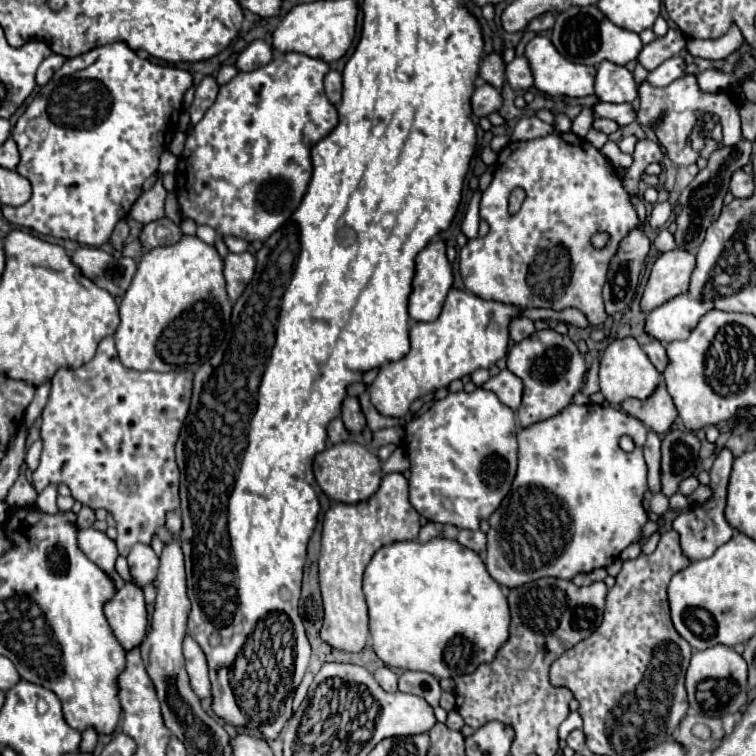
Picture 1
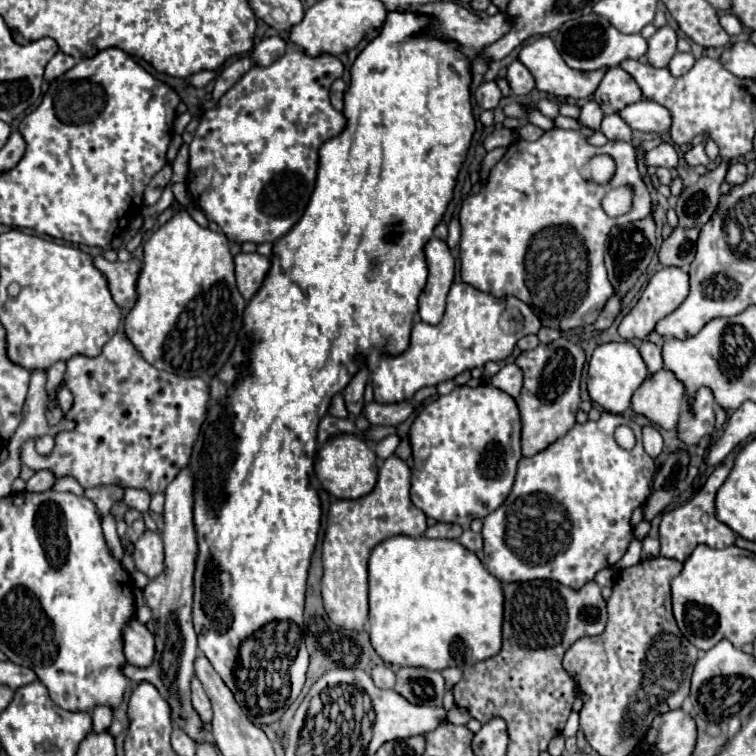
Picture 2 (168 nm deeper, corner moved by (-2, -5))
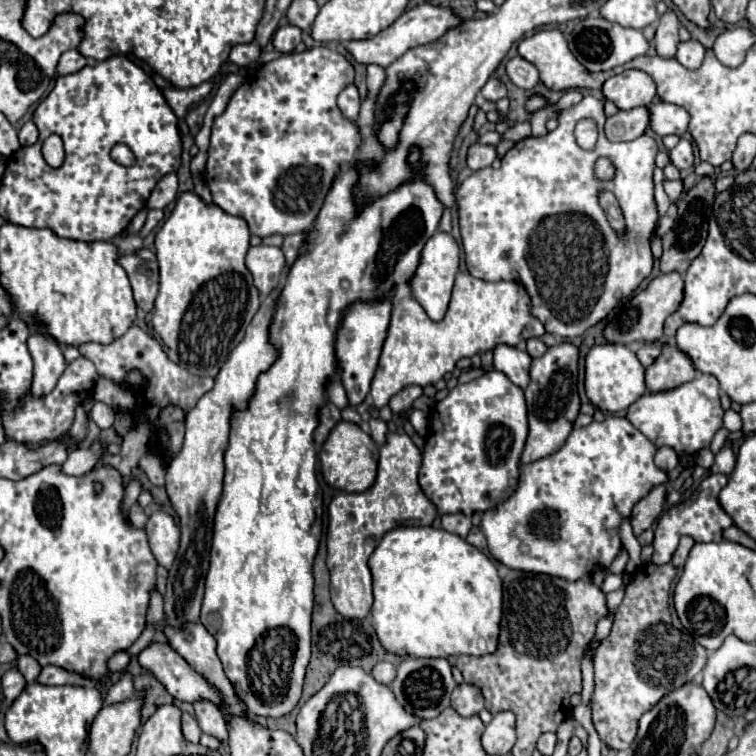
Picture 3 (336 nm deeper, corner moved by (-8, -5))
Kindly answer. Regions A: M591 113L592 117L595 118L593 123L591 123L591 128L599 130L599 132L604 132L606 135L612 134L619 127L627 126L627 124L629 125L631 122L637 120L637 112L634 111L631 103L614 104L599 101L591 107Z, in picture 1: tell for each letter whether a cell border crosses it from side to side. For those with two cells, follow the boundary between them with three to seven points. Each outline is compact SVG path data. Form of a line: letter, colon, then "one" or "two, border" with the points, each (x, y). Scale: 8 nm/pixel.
A: two, border (595, 119), (606, 117), (612, 119), (619, 126)

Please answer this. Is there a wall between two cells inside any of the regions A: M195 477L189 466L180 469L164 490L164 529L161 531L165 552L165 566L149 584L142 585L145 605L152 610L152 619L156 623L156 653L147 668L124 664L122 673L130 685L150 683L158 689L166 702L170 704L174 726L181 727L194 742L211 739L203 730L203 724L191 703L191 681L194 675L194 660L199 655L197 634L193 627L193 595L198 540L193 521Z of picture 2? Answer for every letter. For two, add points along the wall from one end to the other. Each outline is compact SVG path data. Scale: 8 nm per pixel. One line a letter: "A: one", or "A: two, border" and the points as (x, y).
A: one

